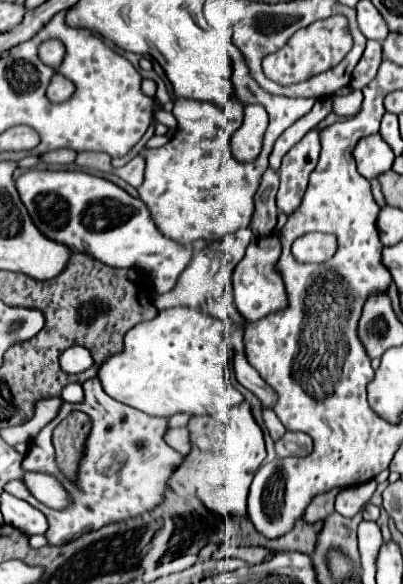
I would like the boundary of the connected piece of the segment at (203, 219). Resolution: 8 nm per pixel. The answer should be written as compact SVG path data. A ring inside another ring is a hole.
M242 70L240 74L240 82L236 76L236 84L234 84L234 100L228 106L218 106L212 102L200 102L200 100L190 100L190 98L174 98L174 118L178 120L178 128L174 138L162 146L162 148L154 148L154 150L142 150L142 158L146 162L146 174L144 174L144 182L138 186L138 196L146 202L146 206L150 208L156 224L162 228L162 232L166 232L166 236L170 236L172 240L178 240L180 244L192 244L198 238L206 238L206 240L220 240L228 234L234 234L240 228L246 228L252 220L254 214L254 194L260 186L262 174L268 168L268 156L272 152L272 146L276 142L276 138L288 128L292 126L300 116L308 114L310 108L314 106L316 98L284 98L284 96L270 96L266 92L262 92L262 88L258 88L258 84L248 76L246 70ZM248 104L262 104L268 110L270 116L270 124L268 130L264 134L264 146L260 156L250 162L236 162L230 150L230 138L232 134L240 128L242 124L242 114L244 114L244 106Z

